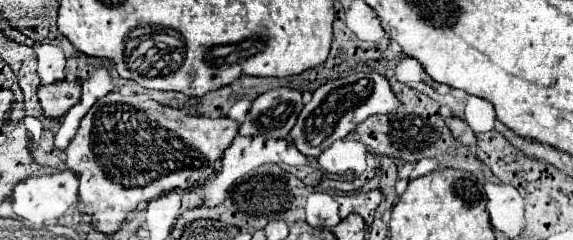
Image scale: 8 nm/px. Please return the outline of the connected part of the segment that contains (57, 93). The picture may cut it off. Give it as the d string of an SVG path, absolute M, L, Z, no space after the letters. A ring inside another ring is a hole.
M64 80L64 82L54 82L38 88L38 100L42 104L46 118L64 116L80 100L80 90L76 92L76 96L72 96L72 90L68 90L70 86L72 82Z

